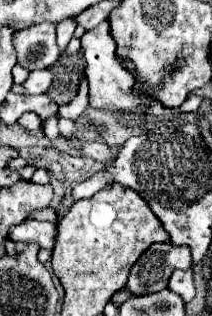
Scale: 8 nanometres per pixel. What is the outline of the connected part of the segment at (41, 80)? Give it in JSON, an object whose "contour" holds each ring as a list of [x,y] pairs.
{"contour":[[[45,69],[45,71],[31,71],[29,77],[27,77],[27,81],[23,83],[23,87],[25,87],[25,91],[27,91],[29,95],[47,93],[47,89],[49,89],[51,83],[53,83],[53,79],[55,79],[55,75],[53,75],[49,69]]]}

